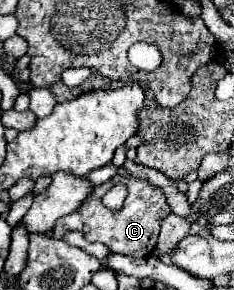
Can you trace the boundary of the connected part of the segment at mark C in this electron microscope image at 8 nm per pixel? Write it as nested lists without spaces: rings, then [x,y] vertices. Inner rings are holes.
[[[116,176],[100,186],[96,186],[96,190],[92,192],[92,196],[82,204],[82,208],[78,208],[76,212],[60,218],[54,226],[54,238],[62,240],[66,232],[82,232],[86,234],[88,242],[102,242],[106,244],[112,252],[116,254],[124,254],[124,256],[132,256],[132,258],[144,258],[148,256],[158,240],[160,234],[160,222],[170,214],[170,206],[168,200],[162,192],[162,188],[140,180],[140,178],[124,178],[124,176]],[[114,184],[124,184],[128,190],[128,196],[124,200],[124,206],[120,210],[110,210],[102,204],[102,196],[114,186]]]

